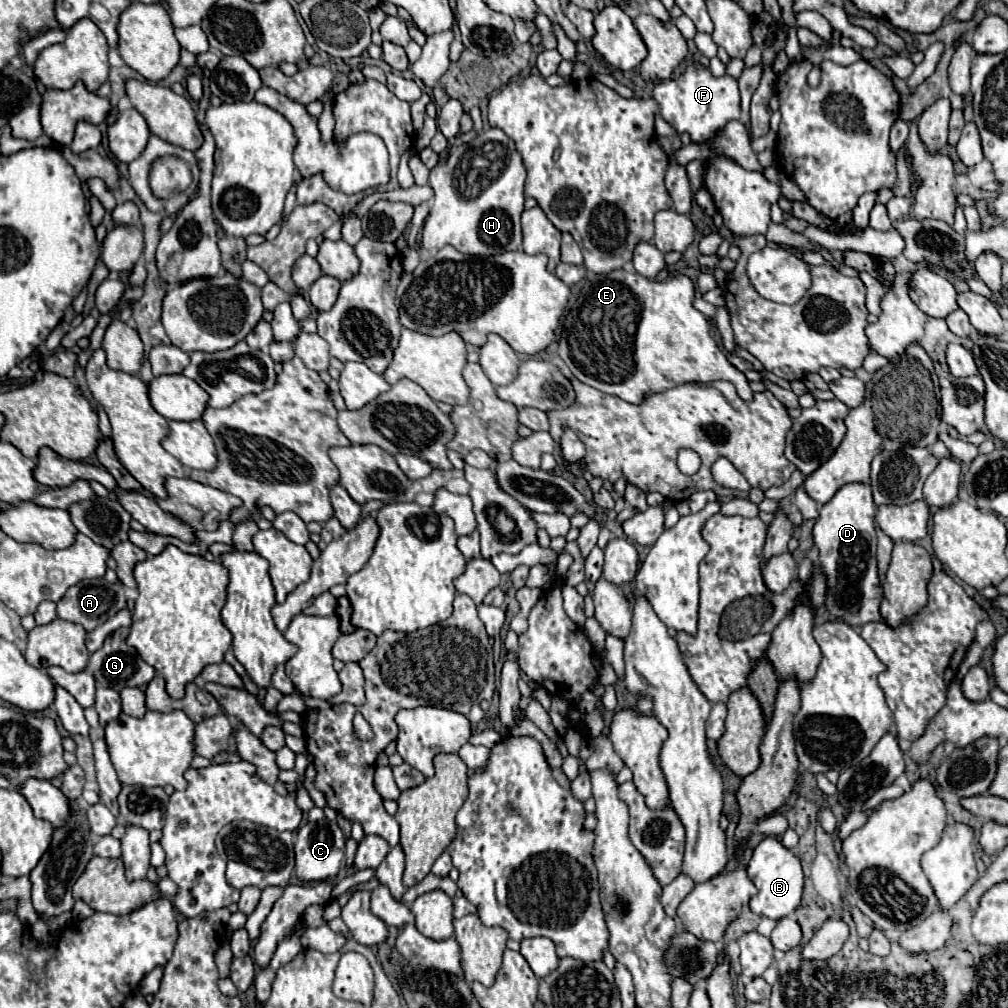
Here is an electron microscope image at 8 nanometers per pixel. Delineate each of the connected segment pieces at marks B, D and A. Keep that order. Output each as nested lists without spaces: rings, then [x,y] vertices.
[[[765,837],[753,851],[753,857],[747,865],[747,875],[757,887],[757,895],[749,899],[749,909],[755,915],[769,917],[779,921],[781,917],[787,917],[791,911],[795,911],[801,903],[803,895],[803,871],[799,857],[787,849],[777,837]]]
[[[847,483],[835,497],[819,509],[813,527],[813,539],[819,549],[819,569],[827,575],[827,611],[831,619],[847,619],[851,627],[861,627],[869,621],[881,621],[879,601],[881,587],[877,585],[877,535],[875,535],[875,503],[869,483]]]
[[[87,579],[65,593],[65,597],[57,603],[57,615],[83,625],[85,631],[93,631],[123,607],[127,607],[127,603],[121,583]]]

